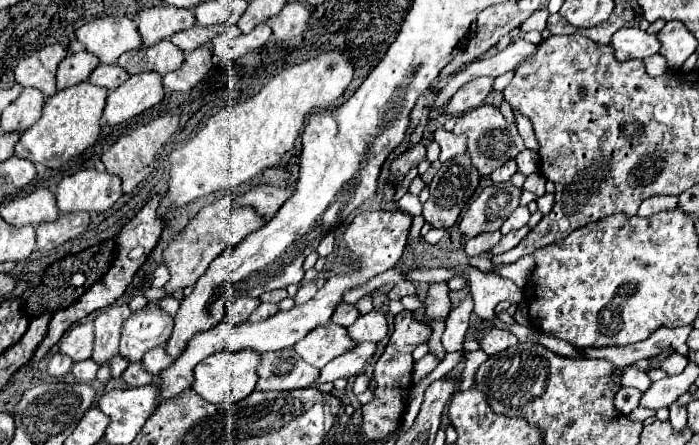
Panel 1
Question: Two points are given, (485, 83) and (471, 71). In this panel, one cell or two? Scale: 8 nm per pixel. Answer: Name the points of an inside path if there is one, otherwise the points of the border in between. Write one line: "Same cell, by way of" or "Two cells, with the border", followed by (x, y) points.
Two cells, with the border (447, 103), (457, 93), (459, 88), (467, 85), (467, 82), (475, 81), (475, 78), (480, 77), (491, 77), (494, 79)

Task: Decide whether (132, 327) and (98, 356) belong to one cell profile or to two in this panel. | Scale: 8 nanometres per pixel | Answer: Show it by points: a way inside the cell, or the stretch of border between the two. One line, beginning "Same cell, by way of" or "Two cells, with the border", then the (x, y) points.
Two cells, with the border (119, 355), (121, 328), (123, 327), (123, 322), (125, 322), (125, 320), (127, 320), (127, 318), (129, 318), (129, 316), (131, 316), (132, 313)

